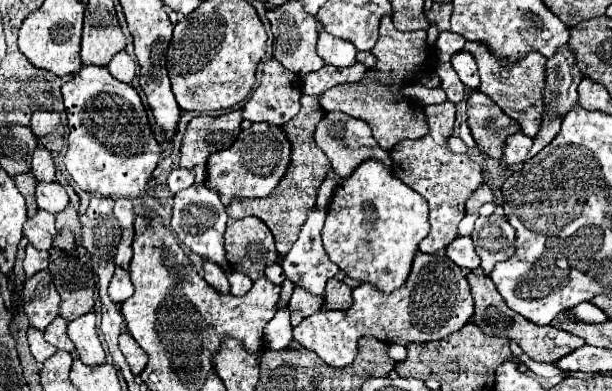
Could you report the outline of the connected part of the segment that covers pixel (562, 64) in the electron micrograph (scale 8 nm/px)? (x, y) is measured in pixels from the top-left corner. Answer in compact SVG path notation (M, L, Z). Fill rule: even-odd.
M562 45L554 57L550 57L546 61L546 83L544 83L544 89L542 89L542 101L544 101L544 113L542 113L542 123L540 123L540 131L538 135L534 137L534 145L528 153L528 159L534 157L538 151L542 151L548 143L552 143L552 139L558 135L560 131L560 123L564 119L564 115L578 103L578 83L582 81L582 73L576 65L576 59L574 59L574 51L568 47L568 45Z

